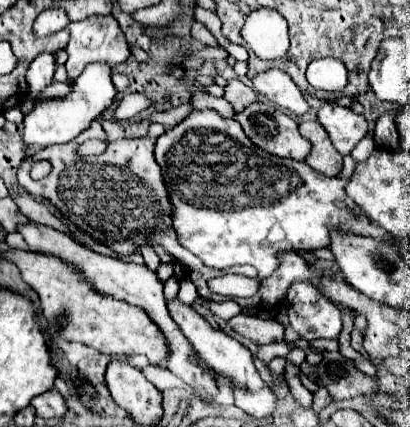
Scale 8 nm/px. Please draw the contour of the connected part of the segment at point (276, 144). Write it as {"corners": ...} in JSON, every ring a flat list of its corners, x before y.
{"corners":[[253,103,249,105,241,115,235,115,233,117,245,131,245,135,255,143,259,145,263,151,271,153,271,155,277,155,277,157,283,157,283,159,295,159,295,161,305,161,305,157,311,153,311,143,307,143,307,139,301,137,299,129,297,129,297,123,295,119,273,107,273,105,267,105,267,103]]}

